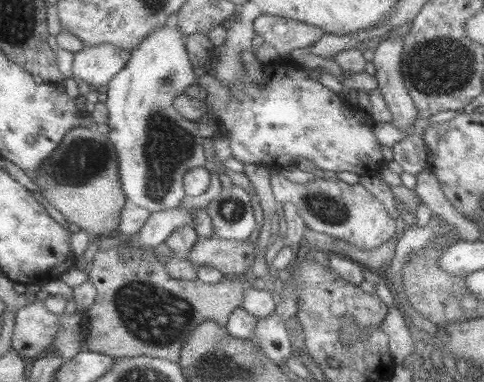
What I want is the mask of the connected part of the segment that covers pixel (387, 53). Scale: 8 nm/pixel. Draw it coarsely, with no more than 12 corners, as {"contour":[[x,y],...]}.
{"contour":[[400,38],[375,49],[375,77],[396,129],[413,128],[415,103],[404,85]]}

